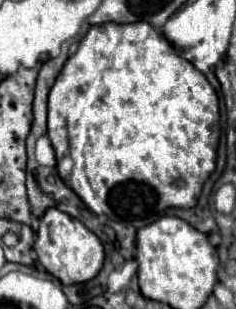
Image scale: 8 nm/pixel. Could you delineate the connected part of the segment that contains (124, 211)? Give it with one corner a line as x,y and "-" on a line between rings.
134,22
134,24
98,24
88,30
88,34
82,38
78,50
68,58
62,72
58,74
50,96
48,96
48,138
52,140
52,146
56,150
56,168
60,178
66,186
70,186
82,202
96,214
104,214
110,220
128,222
128,220
156,220
166,208
192,208
198,202
198,196
202,192
202,184
208,180
216,166
216,148
220,138
220,114
218,96
206,76
196,70
188,60
180,58
176,50
172,50
172,44
148,22

